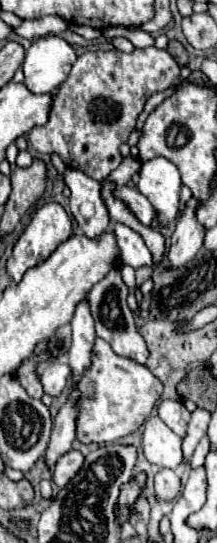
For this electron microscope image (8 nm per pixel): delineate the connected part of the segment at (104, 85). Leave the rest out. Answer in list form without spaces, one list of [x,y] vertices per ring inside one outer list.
[[[147,47],[133,53],[89,51],[73,63],[69,79],[53,93],[49,121],[29,131],[29,143],[43,155],[59,153],[63,163],[101,181],[119,163],[119,145],[137,125],[145,101],[167,87],[181,87],[177,61],[163,49]]]

